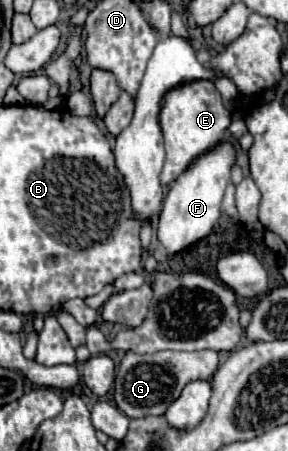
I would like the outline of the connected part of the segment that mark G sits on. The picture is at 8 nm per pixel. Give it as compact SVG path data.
M196 350L196 352L154 352L154 354L136 354L136 352L126 352L126 356L120 362L118 374L116 374L116 384L114 384L114 400L118 408L128 416L128 418L144 418L144 416L158 416L168 410L168 406L180 396L182 388L192 382L192 380L210 380L214 372L218 370L220 356L216 350Z

